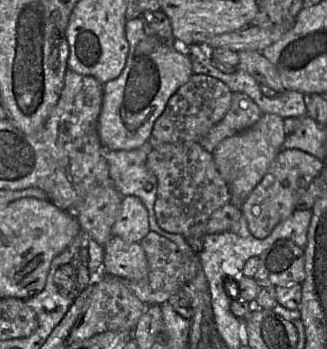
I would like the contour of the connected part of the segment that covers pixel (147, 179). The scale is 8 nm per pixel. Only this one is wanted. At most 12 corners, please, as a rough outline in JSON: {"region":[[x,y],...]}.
{"region":[[149,141],[104,156],[123,196],[141,199],[149,227],[186,255],[197,254],[184,236],[163,230],[155,214],[157,178],[146,166]]}

